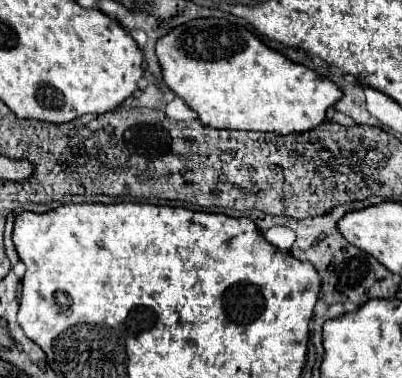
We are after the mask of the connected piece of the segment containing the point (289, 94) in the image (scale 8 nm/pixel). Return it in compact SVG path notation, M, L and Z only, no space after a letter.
M222 18L190 20L174 28L158 40L156 56L160 60L164 82L168 84L168 88L198 114L200 122L214 128L260 130L274 134L308 132L318 128L318 124L326 120L326 110L342 98L342 88L330 78L324 78L316 70L292 62L278 50L266 46L248 28L238 24L226 24L226 20Z

